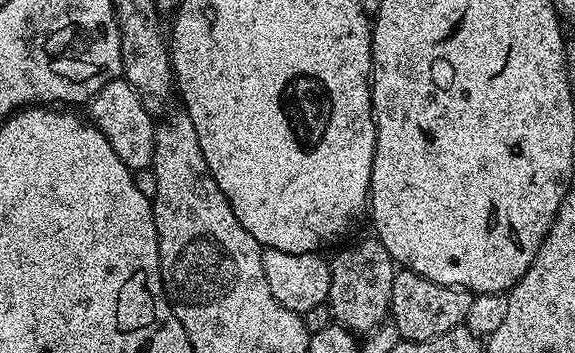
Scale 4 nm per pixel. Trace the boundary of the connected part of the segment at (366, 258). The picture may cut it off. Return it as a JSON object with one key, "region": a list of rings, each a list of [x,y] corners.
{"region":[[[376,239],[358,241],[339,251],[330,262],[330,296],[328,309],[334,312],[333,320],[355,335],[369,335],[387,320],[392,299],[392,283],[396,263]]]}

